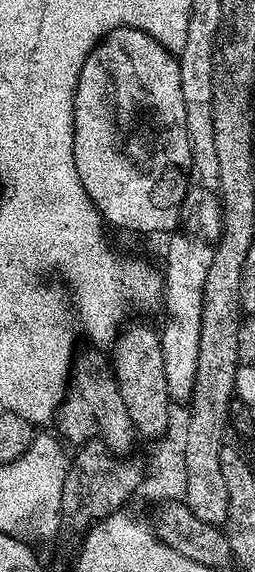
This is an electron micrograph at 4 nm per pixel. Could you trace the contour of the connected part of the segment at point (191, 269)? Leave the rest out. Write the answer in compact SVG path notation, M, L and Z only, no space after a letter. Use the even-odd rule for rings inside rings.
M176 232L171 235L172 238L168 242L168 251L164 254L164 280L162 278L162 306L164 302L164 330L159 331L160 336L160 351L164 353L164 363L166 364L166 388L168 389L169 399L173 403L184 402L191 403L192 393L194 392L194 384L196 383L196 373L198 372L198 336L202 336L202 288L206 288L206 276L210 273L210 260L212 259L213 247L209 245L204 238L188 234L180 234Z

